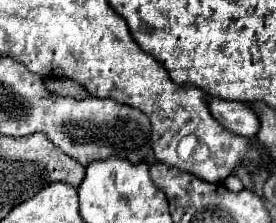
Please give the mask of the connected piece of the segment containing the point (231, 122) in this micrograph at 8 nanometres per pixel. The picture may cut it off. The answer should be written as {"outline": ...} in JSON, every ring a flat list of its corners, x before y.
{"outline":[[208,98,208,108,212,116,230,132,246,138,254,138,260,130,260,120,256,120,256,112,248,104,228,102,220,98]]}

